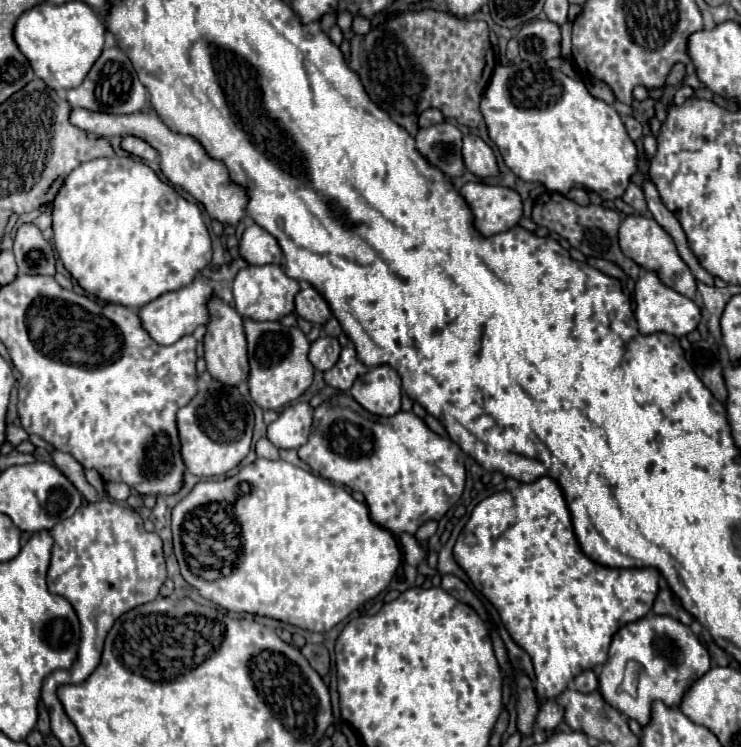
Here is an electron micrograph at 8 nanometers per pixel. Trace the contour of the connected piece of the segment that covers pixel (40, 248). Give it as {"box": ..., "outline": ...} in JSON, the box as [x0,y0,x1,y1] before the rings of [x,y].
{"box":[14,224,54,276],"outline":[[[24,224],[14,236],[14,256],[22,274],[54,276],[54,252],[34,224]]]}

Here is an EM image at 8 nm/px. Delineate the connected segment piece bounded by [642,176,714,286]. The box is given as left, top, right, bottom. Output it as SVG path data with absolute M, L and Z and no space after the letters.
M646 176L644 182L642 182L642 192L644 192L644 198L646 198L646 206L648 206L648 210L652 212L654 220L672 236L672 240L674 240L674 244L676 244L676 248L678 248L680 258L690 266L690 270L692 270L692 274L696 276L696 280L712 286L712 284L714 284L714 278L700 266L698 258L692 254L680 222L676 222L676 216L660 202L660 196L658 196L658 192L656 192L656 186L650 182L648 176Z

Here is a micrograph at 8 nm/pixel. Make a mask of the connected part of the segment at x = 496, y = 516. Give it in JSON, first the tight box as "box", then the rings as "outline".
{"box":[454,478,660,702],"outline":[[[540,478],[532,484],[520,484],[512,492],[504,490],[484,498],[472,510],[466,530],[474,532],[478,542],[476,546],[464,546],[464,542],[458,540],[454,558],[474,588],[498,610],[512,640],[530,654],[538,702],[554,700],[580,672],[602,666],[616,630],[644,618],[658,594],[660,574],[656,568],[604,568],[592,562],[584,552],[578,552],[570,510],[560,486],[552,478]]]}

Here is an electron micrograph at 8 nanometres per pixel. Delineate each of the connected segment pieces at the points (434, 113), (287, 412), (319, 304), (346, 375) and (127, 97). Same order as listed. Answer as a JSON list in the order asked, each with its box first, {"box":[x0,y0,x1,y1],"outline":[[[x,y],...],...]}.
[{"box":[418,110,444,128],"outline":[[[426,110],[422,116],[420,116],[420,120],[418,120],[418,124],[424,128],[424,126],[434,126],[434,124],[440,124],[440,122],[444,122],[444,116],[442,116],[442,112],[440,110]]]},{"box":[268,402,312,448],"outline":[[[308,402],[290,404],[280,412],[280,416],[268,424],[268,440],[276,448],[300,448],[308,440],[308,430],[312,426],[312,408]]]},{"box":[296,288,332,324],"outline":[[[304,288],[296,294],[296,314],[302,316],[308,322],[314,324],[324,324],[332,312],[328,308],[328,304],[324,302],[324,298],[314,290],[314,288]]]},{"box":[324,344,368,390],"outline":[[[350,344],[350,346],[342,348],[338,362],[324,374],[324,380],[338,390],[350,390],[354,380],[366,372],[368,372],[368,368],[356,358],[356,350]]]},{"box":[68,46,146,114],"outline":[[[118,46],[104,48],[100,58],[94,62],[92,70],[86,74],[84,82],[76,88],[68,90],[68,102],[72,108],[86,108],[94,112],[106,112],[106,114],[132,114],[140,112],[146,104],[146,90],[142,82],[138,80],[132,62],[128,62],[128,56],[124,50],[118,50]]]}]

